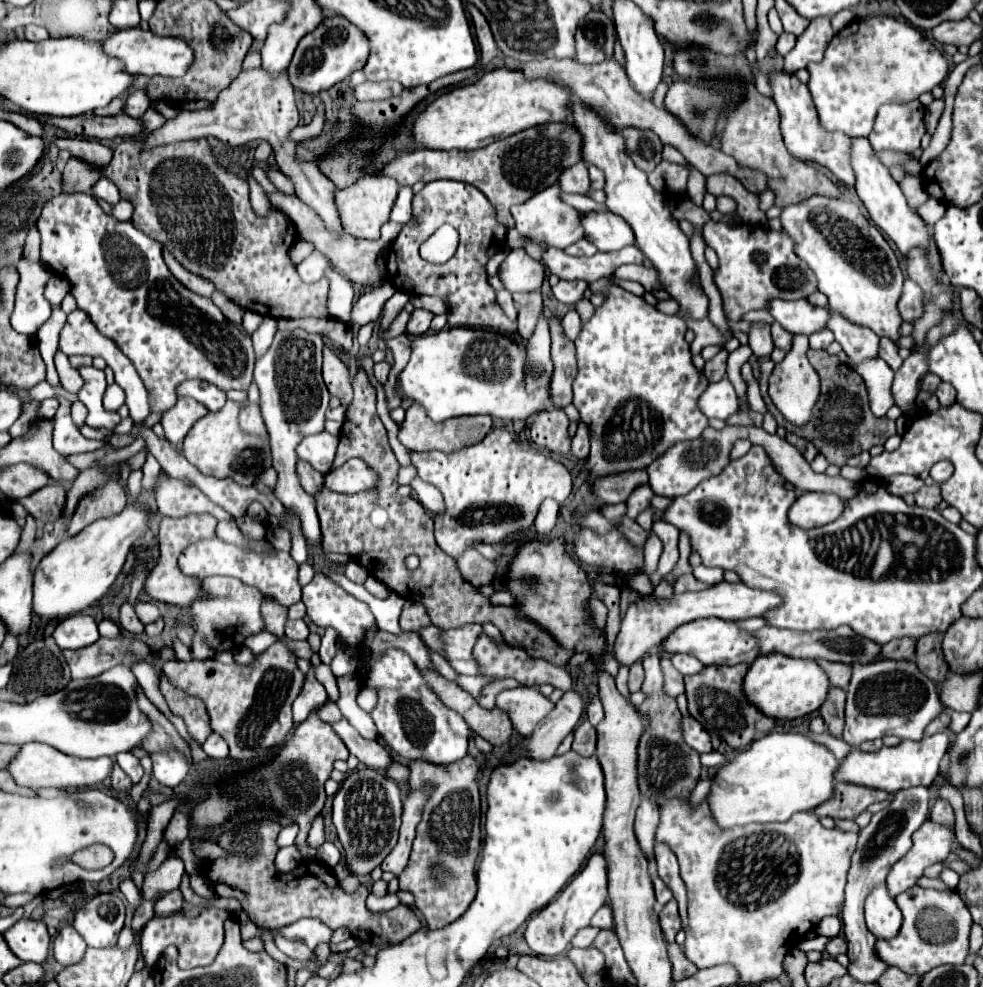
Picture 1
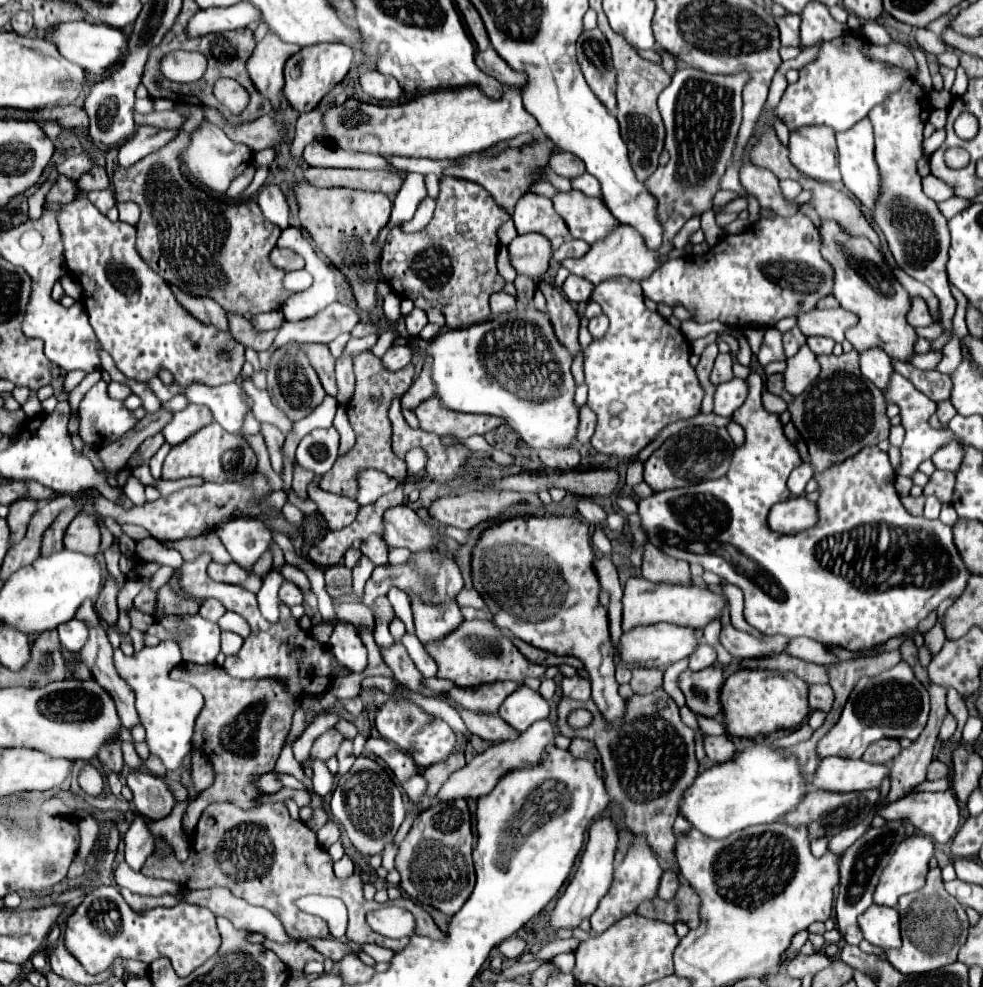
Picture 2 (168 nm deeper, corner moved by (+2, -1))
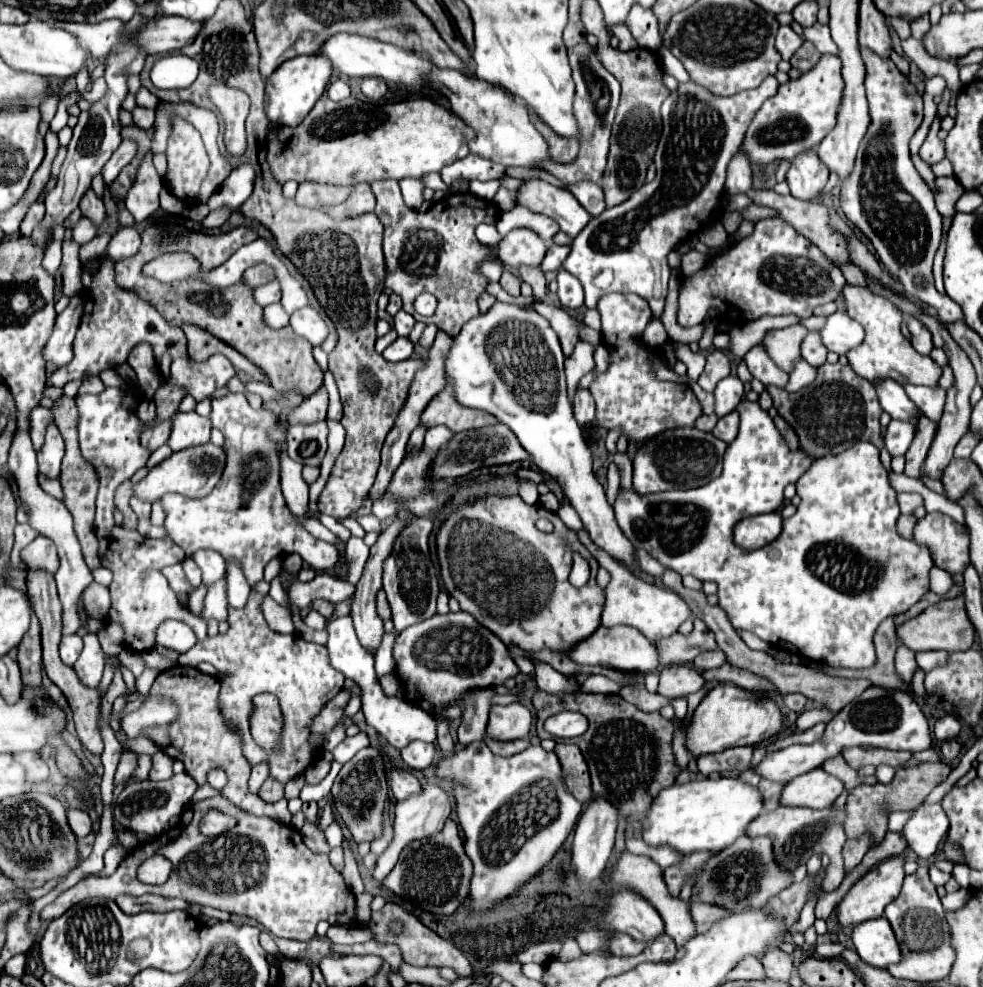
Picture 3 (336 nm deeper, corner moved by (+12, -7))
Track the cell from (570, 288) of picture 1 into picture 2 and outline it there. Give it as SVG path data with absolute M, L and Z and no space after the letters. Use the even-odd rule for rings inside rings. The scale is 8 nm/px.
M568 275L566 283L562 285L562 291L564 295L568 297L568 301L572 303L580 303L580 301L588 301L592 291L594 291L594 285L590 281L586 281L584 277L578 277L578 275Z

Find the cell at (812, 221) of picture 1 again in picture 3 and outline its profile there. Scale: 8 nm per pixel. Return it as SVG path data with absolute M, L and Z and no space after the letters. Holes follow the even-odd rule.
M848 283L842 289L842 297L844 297L846 313L854 321L858 321L866 331L866 339L862 341L862 345L846 353L848 363L858 375L868 379L870 383L876 379L890 377L900 385L904 383L930 385L930 387L938 385L938 379L942 375L940 365L936 365L930 357L922 357L918 351L914 351L912 343L900 333L900 323L904 317L902 317L902 311L890 299L886 299L884 295L872 293L870 287L848 285Z

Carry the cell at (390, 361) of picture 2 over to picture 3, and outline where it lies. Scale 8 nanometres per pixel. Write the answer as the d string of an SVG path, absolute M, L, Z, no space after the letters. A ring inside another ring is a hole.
M398 337L390 347L384 349L382 357L384 357L386 361L398 363L398 361L408 359L408 357L412 355L412 351L414 351L414 345L408 341L408 337Z

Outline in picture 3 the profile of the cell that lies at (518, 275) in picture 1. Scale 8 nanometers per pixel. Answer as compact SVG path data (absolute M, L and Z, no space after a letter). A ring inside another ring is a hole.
M516 229L516 231L510 231L498 243L496 251L498 251L498 259L506 267L512 267L512 269L518 269L522 265L538 267L548 251L548 243L528 229Z

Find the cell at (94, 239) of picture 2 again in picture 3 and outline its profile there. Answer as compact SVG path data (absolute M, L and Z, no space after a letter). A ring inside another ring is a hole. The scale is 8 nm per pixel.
M106 251L98 259L82 265L82 285L86 289L84 293L92 291L92 297L88 297L88 303L84 303L82 323L74 339L72 363L58 369L48 385L64 387L72 379L98 377L106 369L116 369L128 361L128 355L136 345L146 341L152 345L154 359L168 385L182 387L186 395L192 395L196 401L212 399L212 393L218 387L224 387L236 375L232 363L224 355L214 355L202 363L192 361L182 329L172 327L172 323L168 323L156 311L156 307L152 307L152 303L140 299L140 295L136 295L134 291L124 291L116 287L114 275L114 261L108 259Z

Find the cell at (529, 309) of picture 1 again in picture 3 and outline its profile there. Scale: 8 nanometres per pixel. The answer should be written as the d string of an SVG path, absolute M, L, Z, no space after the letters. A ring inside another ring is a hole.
M506 269L506 271L502 273L500 285L502 285L512 297L518 297L518 295L520 295L520 279L518 279L518 275L516 275L514 271Z

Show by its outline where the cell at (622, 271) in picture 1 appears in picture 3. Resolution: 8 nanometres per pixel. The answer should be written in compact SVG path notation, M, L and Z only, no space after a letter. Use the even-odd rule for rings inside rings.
M778 217L758 219L754 223L752 235L736 241L724 253L718 253L710 259L708 267L702 267L690 277L680 279L680 297L678 297L678 323L682 327L692 327L704 321L710 309L716 309L720 317L730 321L756 321L764 315L796 315L800 319L812 317L814 307L828 301L836 301L844 287L846 279L840 269L804 235L796 233L788 223Z

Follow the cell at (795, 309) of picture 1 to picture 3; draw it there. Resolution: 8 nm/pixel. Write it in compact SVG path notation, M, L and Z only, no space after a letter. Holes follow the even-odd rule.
M840 311L832 313L818 333L826 349L838 355L846 355L852 347L860 345L864 339L864 329L860 327L860 323L856 323L854 319Z

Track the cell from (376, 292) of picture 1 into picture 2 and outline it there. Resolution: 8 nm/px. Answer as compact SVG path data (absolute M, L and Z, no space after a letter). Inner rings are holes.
M332 303L314 317L302 319L302 321L286 321L276 339L274 345L282 347L290 341L298 343L330 343L342 333L350 333L352 327L358 323L358 313L342 303Z

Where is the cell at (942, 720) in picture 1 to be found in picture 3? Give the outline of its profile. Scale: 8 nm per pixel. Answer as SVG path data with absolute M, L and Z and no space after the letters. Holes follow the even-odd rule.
M952 715L940 717L940 719L936 721L936 725L934 725L934 735L936 735L938 741L952 739L952 737L958 735L958 731L960 731L960 723L958 723L958 719L952 717Z

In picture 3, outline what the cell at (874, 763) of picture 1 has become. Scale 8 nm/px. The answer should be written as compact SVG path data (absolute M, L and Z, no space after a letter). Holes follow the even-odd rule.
M820 767L792 779L784 787L784 795L780 803L792 807L824 809L830 807L840 797L842 791L844 791L844 783Z

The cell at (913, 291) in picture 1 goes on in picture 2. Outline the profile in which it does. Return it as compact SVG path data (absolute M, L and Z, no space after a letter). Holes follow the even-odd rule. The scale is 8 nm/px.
M920 297L912 299L912 309L908 313L908 323L912 327L928 327L934 323L934 319L930 317L930 311L926 309L926 303Z

